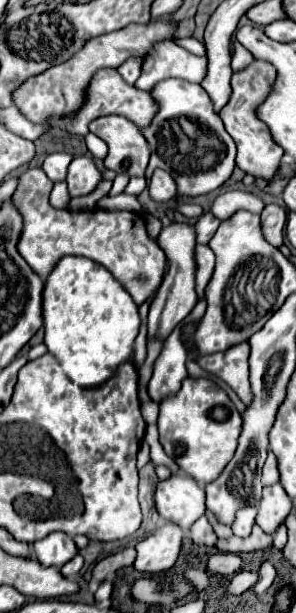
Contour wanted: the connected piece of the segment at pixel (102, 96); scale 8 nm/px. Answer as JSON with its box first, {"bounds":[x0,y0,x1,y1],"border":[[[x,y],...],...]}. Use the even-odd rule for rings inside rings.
{"bounds":[47,69,157,135],"border":[[[105,69],[105,71],[97,71],[95,77],[91,77],[93,81],[87,85],[87,101],[83,101],[83,107],[79,107],[79,111],[75,111],[75,115],[51,115],[51,119],[47,119],[47,123],[55,129],[63,129],[67,133],[77,133],[77,135],[87,135],[89,129],[87,125],[103,115],[123,115],[129,121],[133,121],[137,127],[147,127],[151,123],[151,119],[155,117],[157,105],[151,99],[151,95],[147,91],[139,91],[133,85],[127,85],[123,81],[123,77],[117,73],[117,69]]]}

